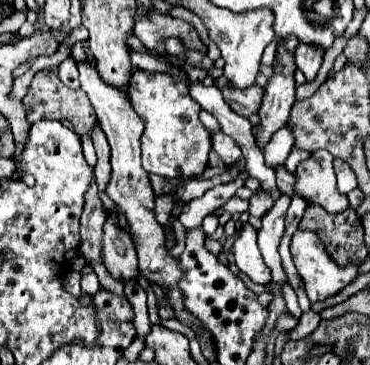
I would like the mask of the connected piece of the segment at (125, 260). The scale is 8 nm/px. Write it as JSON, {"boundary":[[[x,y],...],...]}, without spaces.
{"boundary":[[[111,218],[105,222],[105,238],[103,238],[103,264],[107,272],[121,284],[127,280],[135,280],[139,276],[137,268],[137,252],[127,234],[127,230],[117,228]]]}

